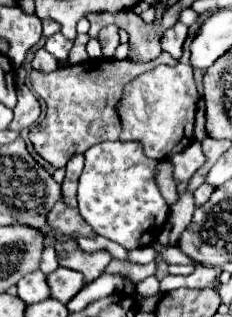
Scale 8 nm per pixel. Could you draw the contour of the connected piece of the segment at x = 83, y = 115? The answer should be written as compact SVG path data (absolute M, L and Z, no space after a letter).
M100 58L74 66L60 66L52 74L32 70L29 76L32 90L46 102L46 118L28 134L34 150L54 168L62 168L74 154L84 154L90 146L102 140L118 140L122 122L116 104L122 98L124 84L158 64L162 64L162 60L138 64L130 60Z

